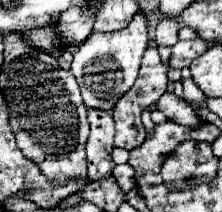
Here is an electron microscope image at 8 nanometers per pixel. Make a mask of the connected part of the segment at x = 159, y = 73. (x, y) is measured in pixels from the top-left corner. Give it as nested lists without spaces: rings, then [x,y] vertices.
[[[150,47],[146,49],[144,53],[144,59],[142,59],[142,67],[140,67],[140,75],[136,79],[136,83],[132,85],[132,89],[116,103],[114,111],[112,111],[112,117],[114,117],[114,123],[116,123],[116,139],[114,139],[114,145],[120,147],[120,149],[134,149],[134,147],[140,147],[144,143],[144,137],[146,137],[146,129],[140,121],[140,113],[154,105],[158,101],[158,97],[162,97],[162,93],[166,93],[166,85],[168,85],[168,77],[166,77],[166,67],[162,65],[162,59],[156,51],[156,47]]]

